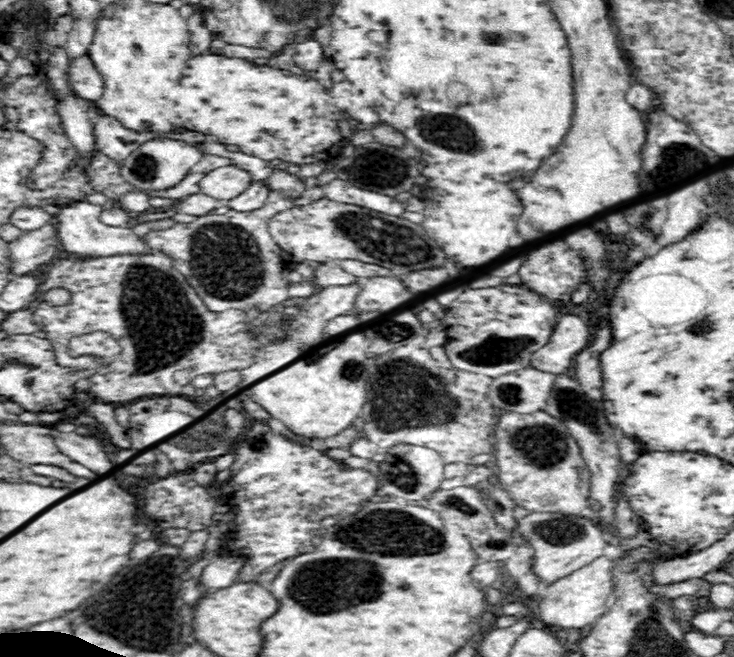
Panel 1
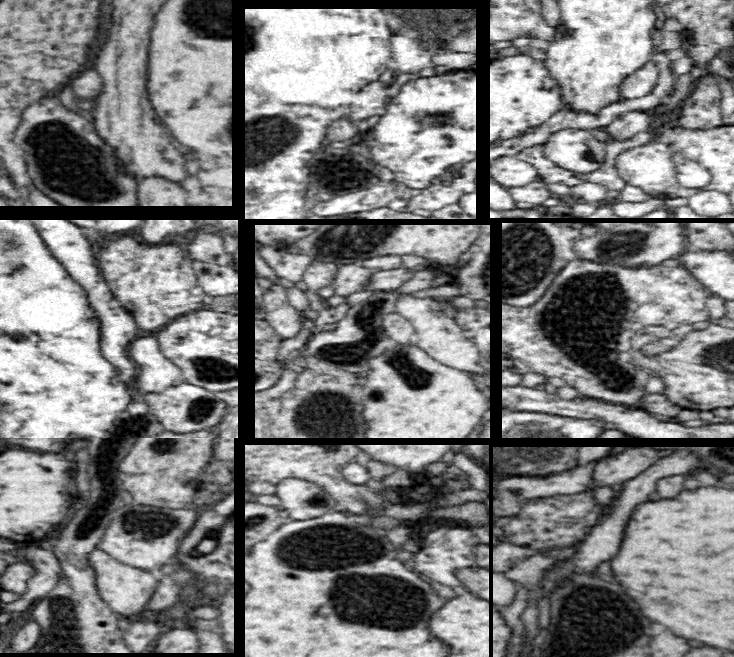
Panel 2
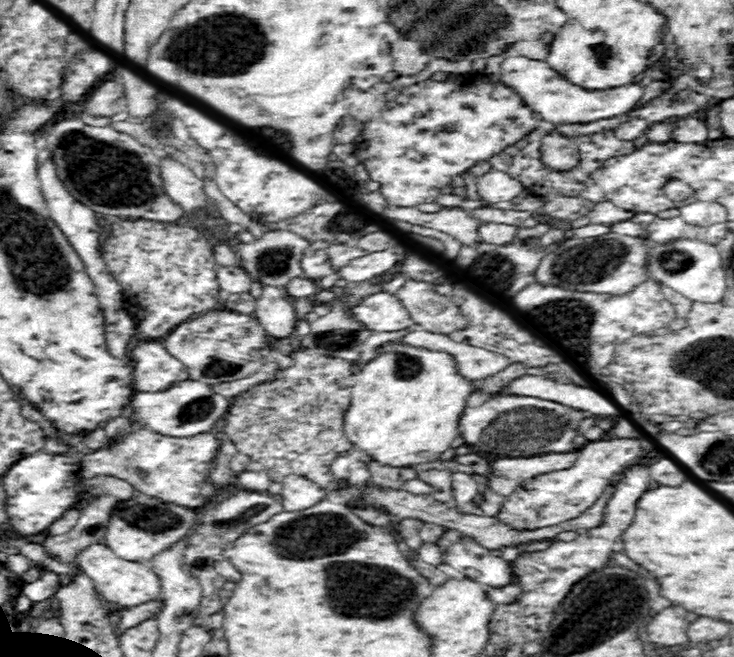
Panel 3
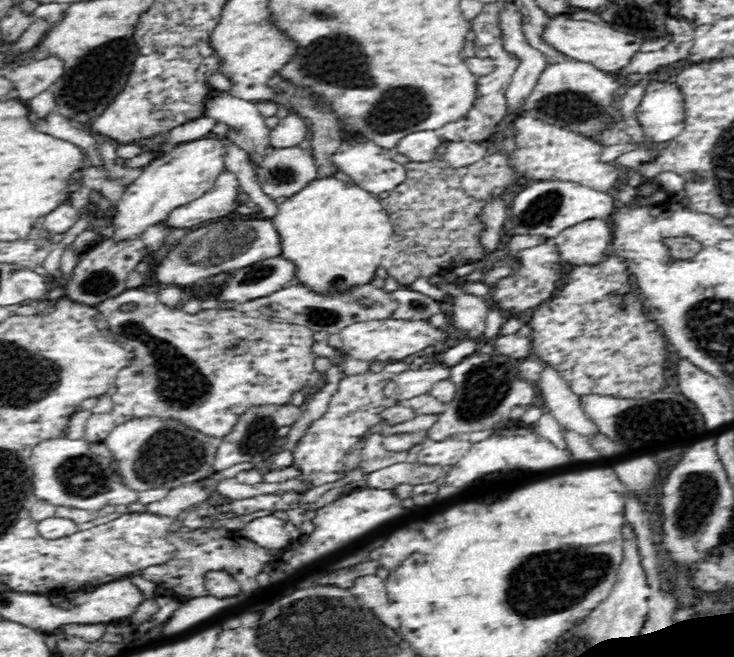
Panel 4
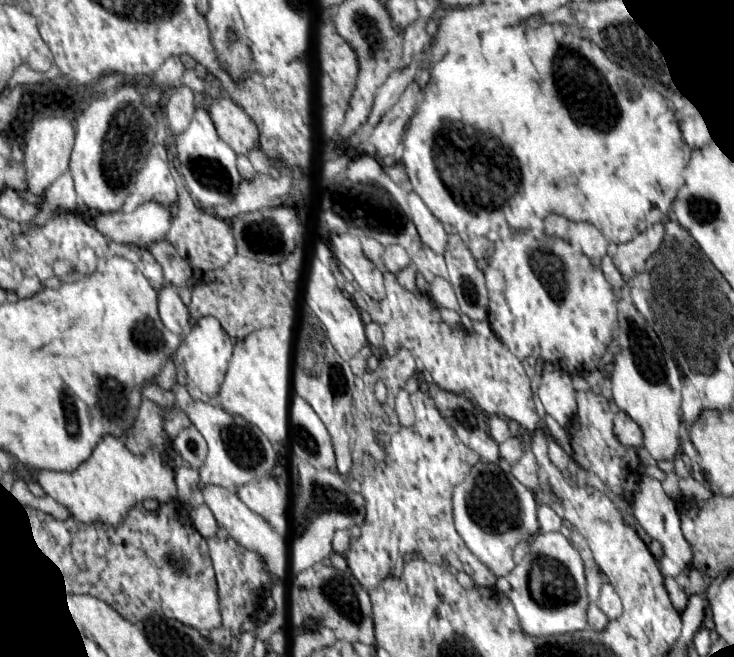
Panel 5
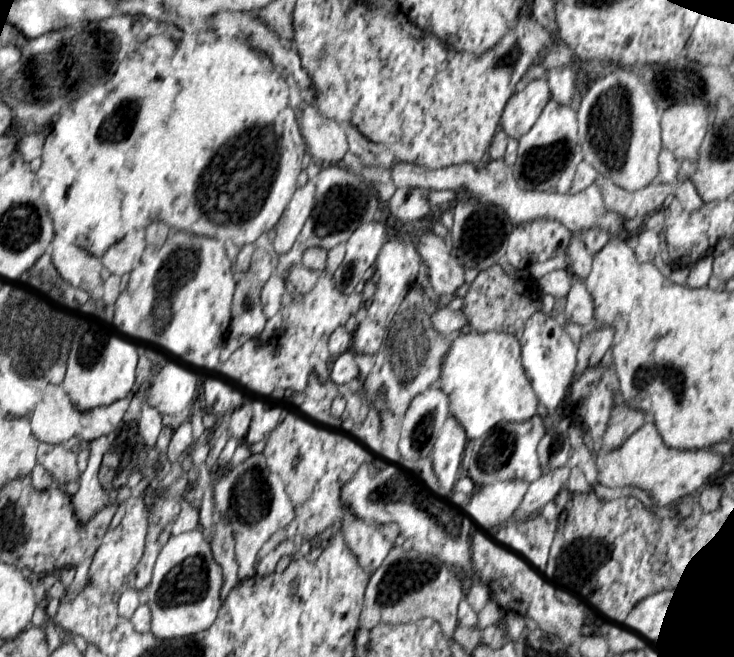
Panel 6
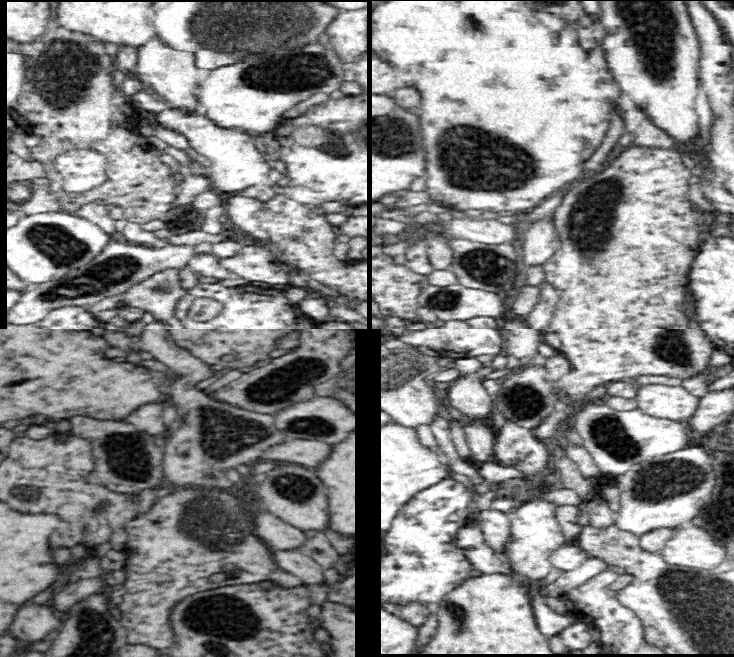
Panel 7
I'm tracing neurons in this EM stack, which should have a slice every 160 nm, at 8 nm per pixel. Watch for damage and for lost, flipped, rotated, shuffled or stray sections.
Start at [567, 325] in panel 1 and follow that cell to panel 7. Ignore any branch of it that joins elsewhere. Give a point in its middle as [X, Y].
[674, 403]

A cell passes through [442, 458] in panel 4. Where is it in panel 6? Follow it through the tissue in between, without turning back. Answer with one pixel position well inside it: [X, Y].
[292, 224]

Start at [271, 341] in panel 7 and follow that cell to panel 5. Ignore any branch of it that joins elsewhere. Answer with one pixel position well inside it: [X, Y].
[406, 496]

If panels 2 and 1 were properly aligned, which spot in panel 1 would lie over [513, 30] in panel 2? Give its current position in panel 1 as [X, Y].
[222, 36]

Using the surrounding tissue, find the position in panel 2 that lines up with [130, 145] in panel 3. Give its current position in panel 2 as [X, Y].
[106, 146]

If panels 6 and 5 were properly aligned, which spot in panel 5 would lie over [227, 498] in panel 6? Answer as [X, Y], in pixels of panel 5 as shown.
[508, 504]

